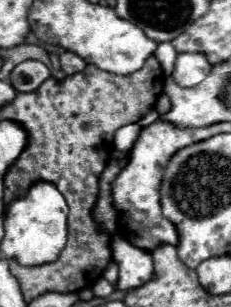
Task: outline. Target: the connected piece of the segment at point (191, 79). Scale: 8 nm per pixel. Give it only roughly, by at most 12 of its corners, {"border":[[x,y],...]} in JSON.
{"border":[[180,53],[174,81],[194,87],[208,77],[212,63],[202,53]]}

